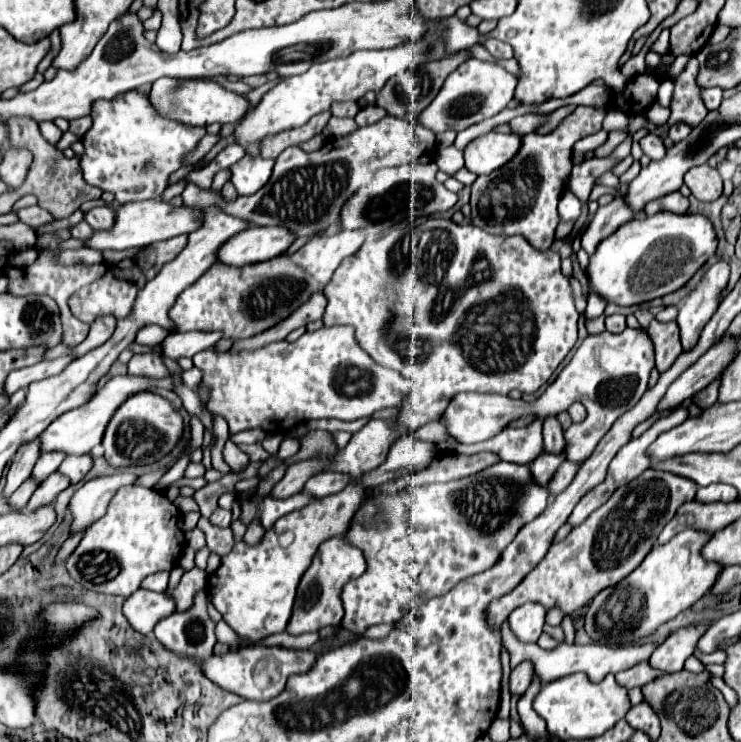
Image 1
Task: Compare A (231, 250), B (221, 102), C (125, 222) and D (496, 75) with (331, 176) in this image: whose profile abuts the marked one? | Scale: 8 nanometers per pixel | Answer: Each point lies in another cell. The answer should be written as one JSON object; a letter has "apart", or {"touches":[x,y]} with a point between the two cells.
{"A":{"touches":[277,225]},"B":"apart","C":{"touches":[193,206]},"D":{"touches":[422,125]}}

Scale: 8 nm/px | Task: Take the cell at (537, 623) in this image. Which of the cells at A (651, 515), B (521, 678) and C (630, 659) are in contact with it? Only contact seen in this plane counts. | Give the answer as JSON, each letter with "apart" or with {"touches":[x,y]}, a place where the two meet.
{"A":{"touches":[524,604]},"B":"apart","C":{"touches":[516,636]}}

